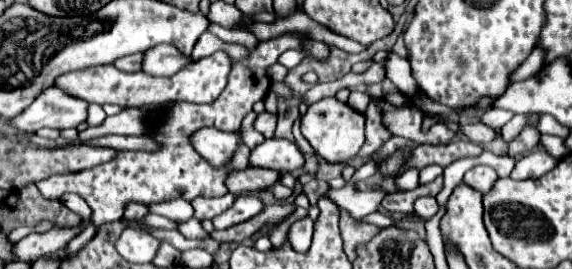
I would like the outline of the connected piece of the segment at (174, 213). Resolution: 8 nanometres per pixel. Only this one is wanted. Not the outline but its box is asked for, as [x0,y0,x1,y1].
[149,199,193,221]

